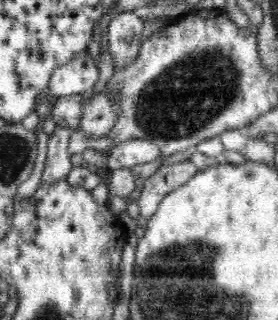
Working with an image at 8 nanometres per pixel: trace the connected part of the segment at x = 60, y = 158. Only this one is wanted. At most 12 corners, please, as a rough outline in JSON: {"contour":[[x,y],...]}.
{"contour":[[56,125],[47,141],[42,184],[67,179],[73,129]]}

